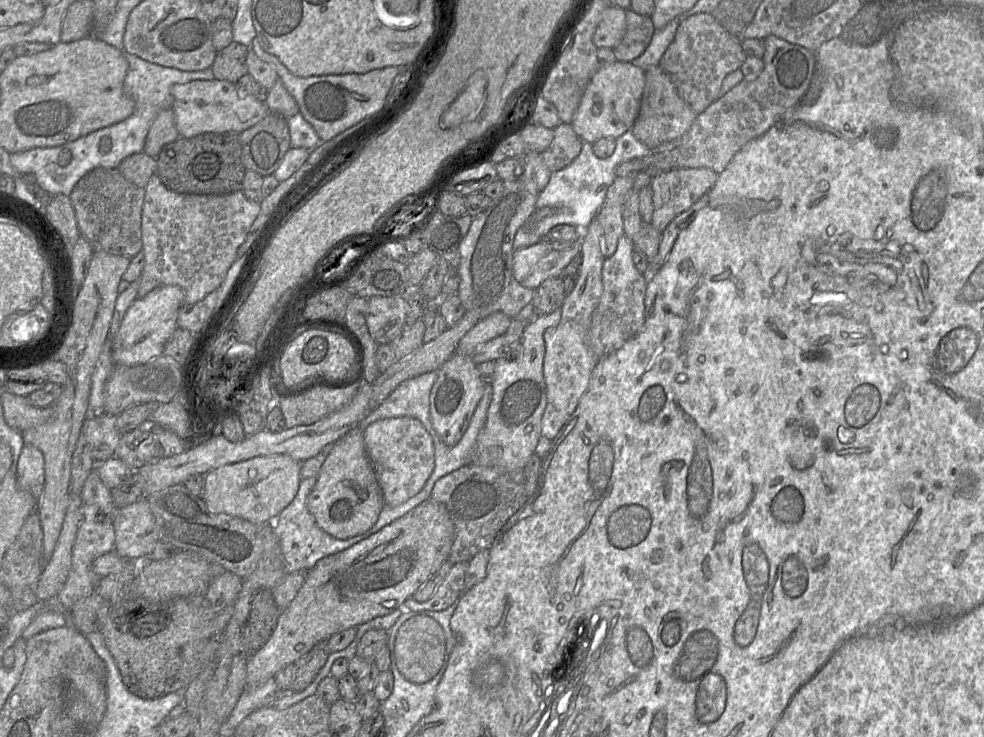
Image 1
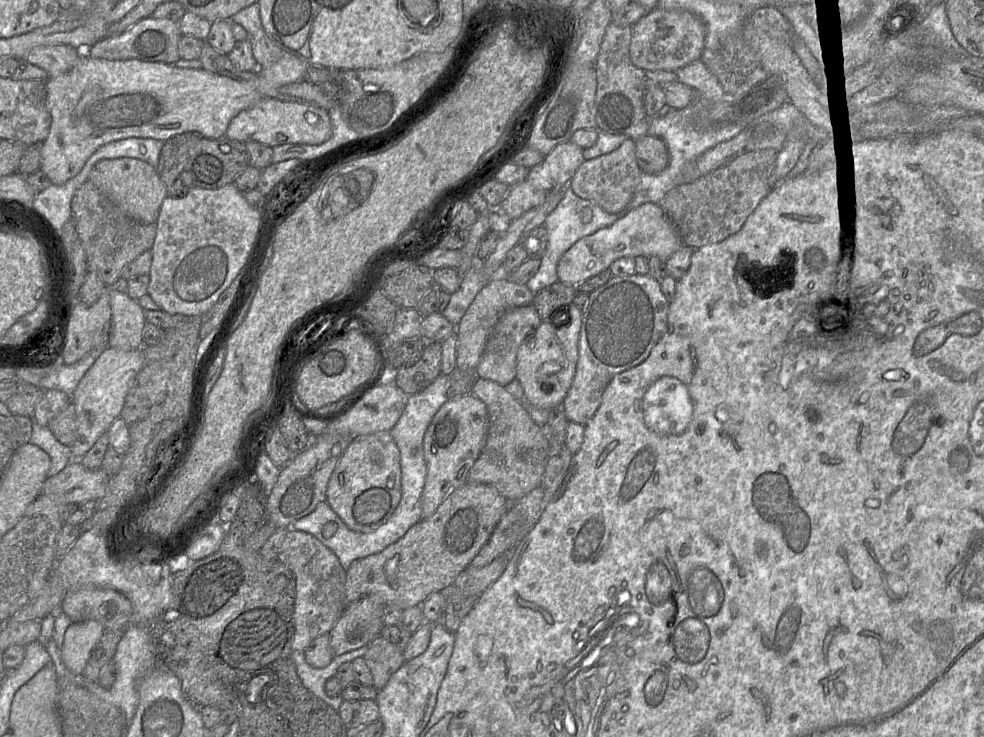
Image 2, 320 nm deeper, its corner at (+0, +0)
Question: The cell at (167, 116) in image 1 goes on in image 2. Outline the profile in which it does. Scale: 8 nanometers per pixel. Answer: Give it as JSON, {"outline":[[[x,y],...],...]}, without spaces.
{"outline":[[[87,48],[81,49],[81,56],[77,64],[70,71],[60,76],[48,77],[46,79],[46,106],[48,112],[51,115],[51,125],[47,138],[42,142],[40,169],[48,176],[52,184],[56,185],[64,184],[69,179],[76,176],[81,171],[86,161],[98,148],[112,141],[117,141],[130,137],[140,137],[153,138],[164,142],[169,138],[184,132],[199,132],[207,138],[220,138],[222,136],[225,136],[230,121],[242,110],[251,107],[263,98],[271,98],[270,93],[276,88],[279,88],[286,84],[291,84],[304,80],[308,69],[308,64],[306,62],[302,61],[296,56],[286,54],[278,62],[267,68],[258,67],[255,70],[255,76],[253,78],[245,81],[237,81],[226,76],[221,76],[209,72],[204,68],[180,68],[177,67],[175,64],[167,64],[163,62],[147,62],[139,59],[106,60],[93,58],[85,53],[86,49]]]}

